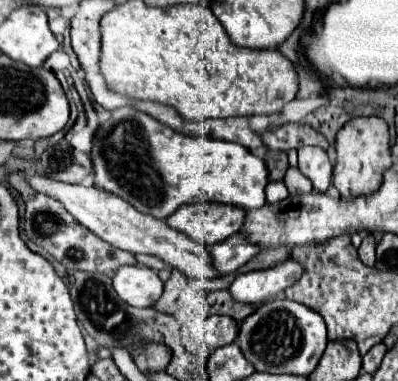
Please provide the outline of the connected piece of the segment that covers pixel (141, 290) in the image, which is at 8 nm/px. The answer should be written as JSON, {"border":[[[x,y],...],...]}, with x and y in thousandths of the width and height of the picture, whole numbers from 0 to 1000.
{"border":[[[304,698],[284,724],[284,756],[299,782],[339,808],[384,803],[410,772],[410,740],[369,698]]]}

